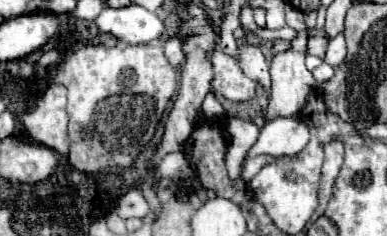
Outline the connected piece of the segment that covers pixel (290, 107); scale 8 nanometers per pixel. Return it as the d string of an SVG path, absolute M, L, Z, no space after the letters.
M301 30L295 34L295 38L289 42L291 46L285 52L279 52L273 56L271 62L271 98L267 106L267 120L273 120L277 116L297 116L301 104L305 104L305 96L313 90L319 90L319 82L313 78L311 70L305 66L307 56L307 30Z

